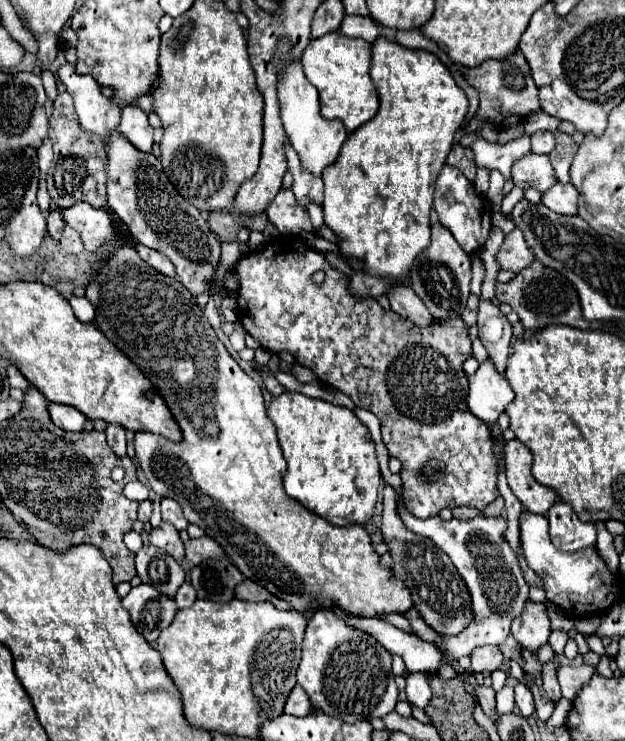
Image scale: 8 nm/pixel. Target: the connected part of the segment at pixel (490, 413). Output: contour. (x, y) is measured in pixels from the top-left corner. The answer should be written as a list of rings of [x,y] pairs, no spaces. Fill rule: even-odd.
[[[487,359],[479,365],[477,373],[469,377],[469,411],[483,423],[495,423],[507,405],[513,401],[513,391],[505,377],[495,371],[495,365]]]

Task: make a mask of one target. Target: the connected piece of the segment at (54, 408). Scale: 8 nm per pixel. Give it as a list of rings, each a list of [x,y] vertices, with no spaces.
[[[49,403],[49,415],[59,429],[71,431],[71,433],[83,431],[83,425],[87,421],[87,417],[81,411],[69,405],[61,405],[61,403]]]

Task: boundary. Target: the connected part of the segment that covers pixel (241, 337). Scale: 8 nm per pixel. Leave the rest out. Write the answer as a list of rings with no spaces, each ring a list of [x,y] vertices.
[[[239,321],[235,323],[235,331],[229,335],[229,341],[231,341],[233,349],[237,349],[237,351],[241,351],[245,347],[245,329]]]

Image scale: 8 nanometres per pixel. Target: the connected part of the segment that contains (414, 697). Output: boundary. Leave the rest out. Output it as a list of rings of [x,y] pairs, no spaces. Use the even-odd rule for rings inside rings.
[[[423,671],[423,673],[409,673],[407,675],[407,699],[409,703],[417,705],[417,707],[425,707],[431,699],[431,685],[429,685],[429,679],[431,679],[431,671]]]

